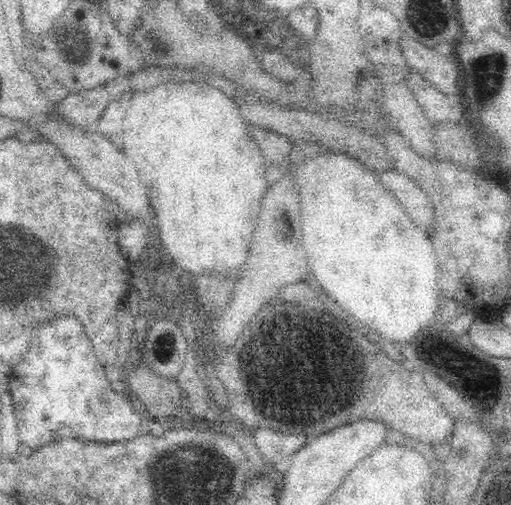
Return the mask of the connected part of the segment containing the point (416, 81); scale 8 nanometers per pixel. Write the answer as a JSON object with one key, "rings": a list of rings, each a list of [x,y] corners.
{"rings":[[[420,73],[408,75],[408,86],[414,92],[418,105],[424,109],[426,116],[440,122],[446,116],[450,118],[450,102],[447,96],[428,82]]]}

